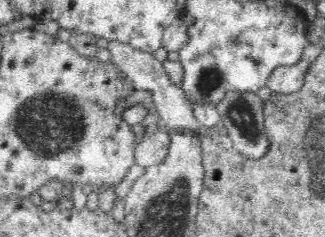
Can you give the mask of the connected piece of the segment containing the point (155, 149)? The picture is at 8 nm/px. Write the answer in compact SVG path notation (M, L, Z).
M166 127L146 133L138 138L133 148L133 163L140 167L147 168L152 164L158 163L165 155L168 146L168 135Z

